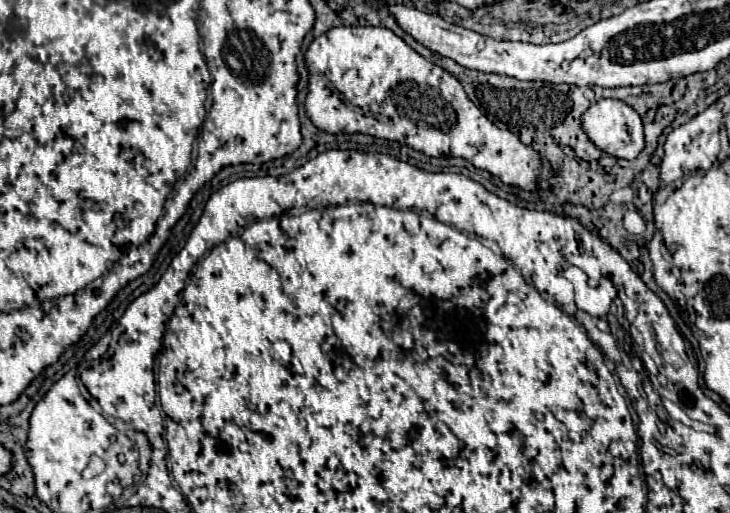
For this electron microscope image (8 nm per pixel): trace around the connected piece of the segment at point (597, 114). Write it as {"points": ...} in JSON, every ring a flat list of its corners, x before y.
{"points":[[600,99,592,103,590,109,582,115,580,125,582,125,582,131,590,137,590,143,598,145,598,149,602,149,604,153,610,153,612,157,632,161,644,149,644,133,642,133,640,115,622,101]]}

